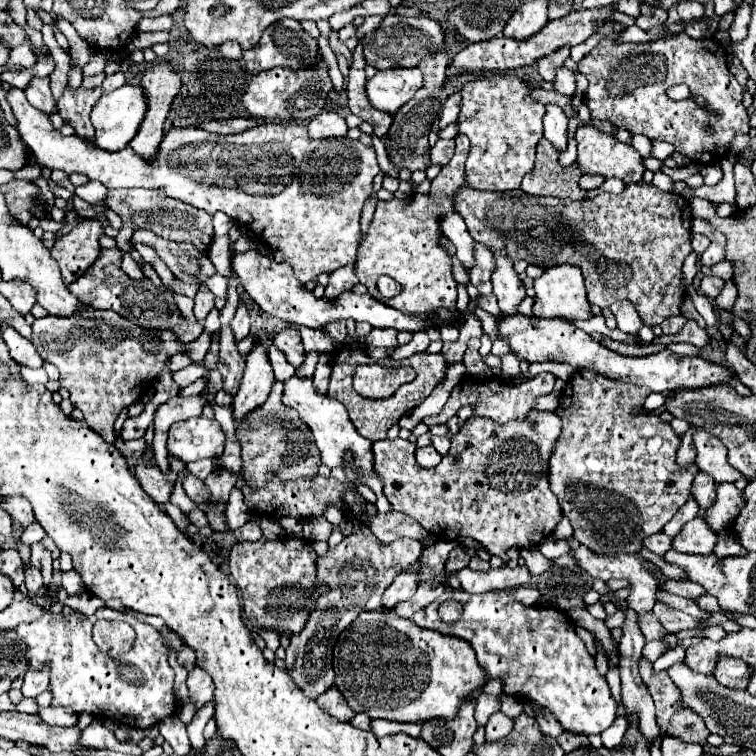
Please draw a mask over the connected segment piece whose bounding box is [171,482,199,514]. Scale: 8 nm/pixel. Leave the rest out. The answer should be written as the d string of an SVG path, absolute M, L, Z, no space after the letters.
M179 482L175 484L175 490L173 490L173 494L171 494L171 504L179 506L185 514L189 514L193 508L199 508L199 504L193 504L193 502L187 498L187 494L183 494L183 488L181 488Z

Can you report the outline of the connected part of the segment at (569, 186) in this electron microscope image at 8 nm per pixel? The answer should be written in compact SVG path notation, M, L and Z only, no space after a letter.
M541 138L541 142L537 144L535 168L525 176L525 182L521 182L521 190L533 196L555 196L569 200L585 198L585 192L577 186L577 180L581 178L577 164L561 168L557 158L559 152L553 150L553 146L545 138Z

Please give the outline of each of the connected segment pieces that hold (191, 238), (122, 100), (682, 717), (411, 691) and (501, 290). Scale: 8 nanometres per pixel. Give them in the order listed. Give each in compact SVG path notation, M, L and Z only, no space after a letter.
M145 188L109 190L107 198L103 200L103 206L109 206L111 210L115 210L123 218L123 228L127 228L127 236L133 234L133 224L135 224L135 226L151 230L167 240L193 242L199 250L207 250L207 246L211 244L211 238L213 238L213 224L211 224L209 212L189 206L181 200L169 198L161 190L145 190Z
M125 84L109 94L103 94L91 112L91 122L95 126L95 144L107 152L117 152L125 148L137 134L137 126L141 124L143 116L145 116L145 94L139 86Z
M641 656L639 660L639 676L643 680L643 684L647 686L653 702L655 702L655 708L657 708L657 724L661 726L661 734L663 736L673 736L673 738L679 738L681 742L699 742L703 744L707 740L707 736L711 734L709 728L705 726L705 720L693 712L691 708L687 706L681 706L683 704L683 692L679 690L679 686L675 686L675 682L669 678L667 670L661 670L661 672L653 672L653 664Z
M365 612L365 614L359 614L357 616L357 648L339 648L341 644L337 644L337 656L333 658L333 666L335 666L335 686L339 688L339 692L345 696L347 704L355 710L355 712L365 712L369 714L371 718L385 718L385 720L395 720L395 722L427 722L427 720L433 720L433 718L455 718L459 708L461 708L461 702L465 700L471 700L475 694L481 692L485 680L487 680L487 674L485 670L479 666L475 654L473 654L473 648L469 646L469 642L461 640L461 638L455 638L455 636L441 636L433 630L425 630L425 628L419 628L415 626L411 620L407 618L399 618L395 614L383 614L383 612Z
M495 254L497 268L493 272L493 294L499 300L499 308L505 316L515 316L519 314L519 304L527 296L525 286L519 280L517 272L513 270L513 262L505 258L505 254Z

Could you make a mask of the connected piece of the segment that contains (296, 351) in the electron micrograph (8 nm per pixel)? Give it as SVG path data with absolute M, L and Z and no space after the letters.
M285 328L275 332L273 336L273 346L277 350L281 350L287 356L287 362L293 366L299 366L305 358L305 350L303 350L303 342L299 336L299 330L293 328Z

